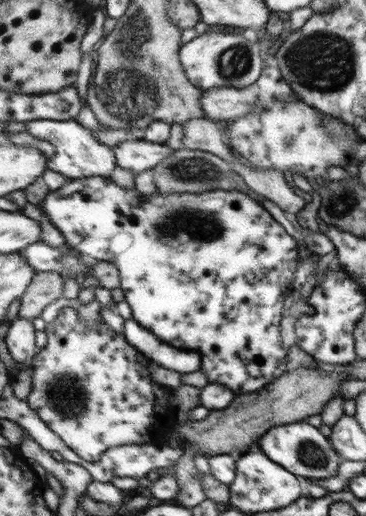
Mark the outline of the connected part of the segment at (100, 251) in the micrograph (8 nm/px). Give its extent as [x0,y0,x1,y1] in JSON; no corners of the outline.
[39,177,296,395]

